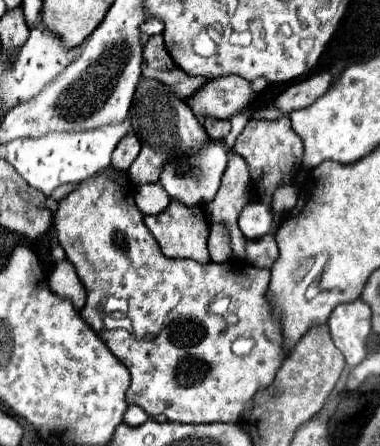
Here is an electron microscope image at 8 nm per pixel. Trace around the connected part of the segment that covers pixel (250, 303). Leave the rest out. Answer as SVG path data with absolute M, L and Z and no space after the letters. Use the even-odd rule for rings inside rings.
M109 168L101 174L97 174L95 178L89 178L87 182L81 182L77 184L77 188L73 192L69 192L63 200L57 202L57 208L53 212L53 218L55 218L55 230L57 230L57 236L59 236L59 244L65 248L67 252L67 258L73 262L73 266L77 268L77 274L81 278L81 282L85 284L87 288L87 304L85 308L81 310L81 316L87 320L87 324L105 340L105 344L109 346L109 350L125 364L125 368L129 370L131 374L131 386L127 390L127 402L129 404L137 404L141 406L149 416L167 416L167 420L171 422L191 422L191 424L207 424L207 422L239 422L243 412L249 410L253 406L253 396L267 388L279 366L283 364L283 360L287 358L287 352L285 352L285 346L283 346L283 332L281 332L281 324L279 324L279 318L275 316L273 312L273 306L271 302L267 300L267 288L269 288L269 276L271 272L269 270L259 270L243 260L233 260L233 266L227 262L227 264L199 264L195 260L171 260L171 258L165 258L155 242L155 238L151 236L151 232L147 230L145 222L143 222L143 214L139 212L139 208L135 206L135 200L133 200L133 194L135 194L135 186L131 186L129 182L127 184L119 184L117 182L117 170ZM219 298L231 298L231 306L235 306L235 316L237 316L237 324L229 324L225 322L225 318L221 314L211 314L211 304ZM106 313L113 319L129 319L131 318L131 326L128 328L117 327L112 329L105 328L103 319L106 317Z

